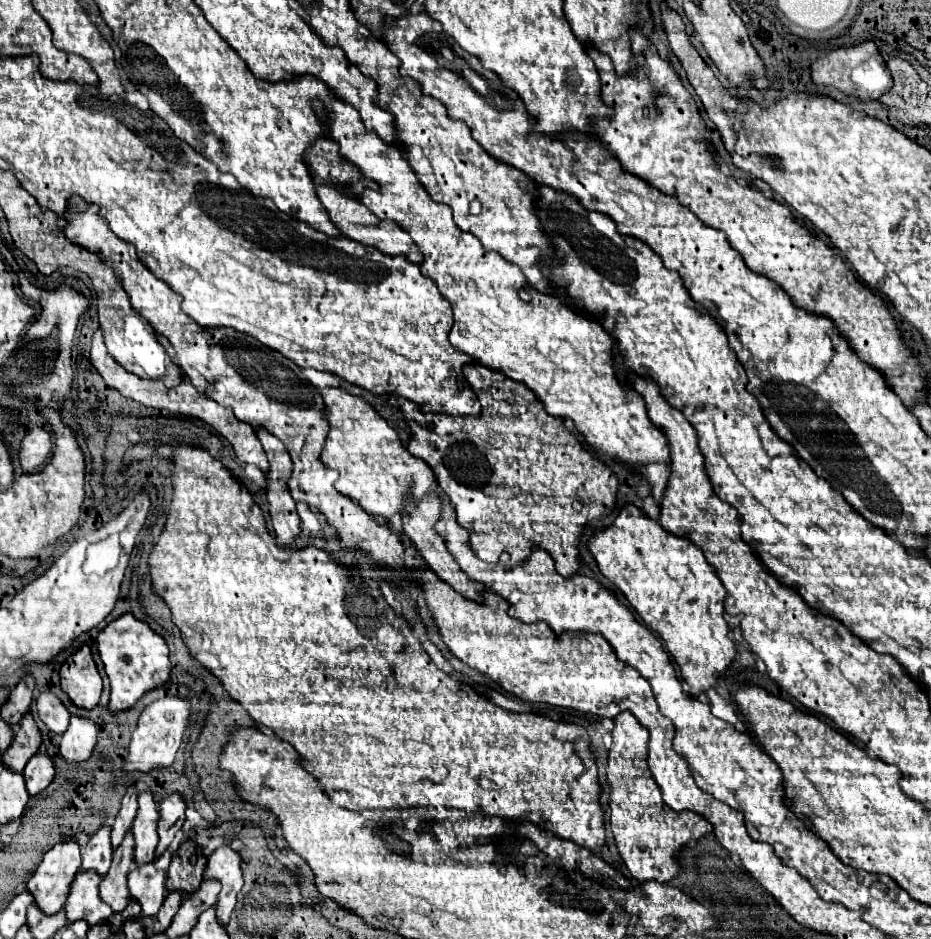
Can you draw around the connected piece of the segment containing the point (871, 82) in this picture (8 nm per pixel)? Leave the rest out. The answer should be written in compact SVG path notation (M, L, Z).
M866 40L862 44L850 46L850 48L838 48L828 52L826 56L818 58L810 66L810 76L814 84L818 86L834 86L840 92L848 96L856 96L860 100L878 100L882 94L886 94L892 88L892 76L888 84L888 68L882 60L876 44L872 40Z

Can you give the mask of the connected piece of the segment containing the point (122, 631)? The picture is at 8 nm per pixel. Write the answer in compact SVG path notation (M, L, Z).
M124 614L110 622L98 634L98 654L110 680L110 712L130 710L146 692L164 686L170 678L168 644L146 622L136 620L132 614Z

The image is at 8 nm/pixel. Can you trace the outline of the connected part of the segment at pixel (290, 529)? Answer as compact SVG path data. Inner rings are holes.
M256 430L258 434L258 440L262 442L264 446L264 452L268 456L268 462L270 462L270 468L268 468L268 474L266 474L266 500L268 500L268 512L270 512L270 518L272 518L272 528L274 528L274 534L276 534L276 540L284 546L292 544L294 538L300 534L302 530L302 522L300 522L300 516L296 512L296 504L288 492L288 478L290 478L290 472L292 472L292 460L290 460L290 454L286 452L286 446L284 442L280 442L280 438L268 434L268 430Z

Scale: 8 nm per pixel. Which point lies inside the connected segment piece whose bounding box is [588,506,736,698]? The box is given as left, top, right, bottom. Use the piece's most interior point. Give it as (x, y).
(667, 581)

